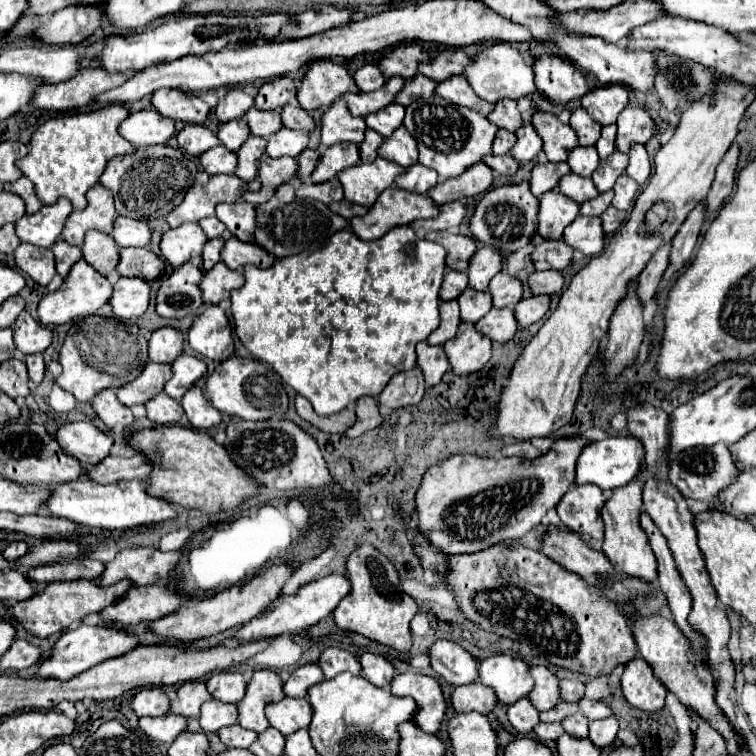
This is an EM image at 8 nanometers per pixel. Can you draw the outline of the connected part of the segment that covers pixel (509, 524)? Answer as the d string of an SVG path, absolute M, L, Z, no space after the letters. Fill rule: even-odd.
M560 437L548 453L536 459L452 455L440 461L426 471L416 493L420 531L448 555L476 553L502 541L522 539L574 485L576 459L588 443L582 437Z

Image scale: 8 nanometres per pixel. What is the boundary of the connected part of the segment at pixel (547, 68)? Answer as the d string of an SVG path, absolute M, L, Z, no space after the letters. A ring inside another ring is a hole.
M546 55L534 63L536 87L538 93L550 103L566 105L570 101L582 99L592 87L586 81L586 75L574 67L572 61Z

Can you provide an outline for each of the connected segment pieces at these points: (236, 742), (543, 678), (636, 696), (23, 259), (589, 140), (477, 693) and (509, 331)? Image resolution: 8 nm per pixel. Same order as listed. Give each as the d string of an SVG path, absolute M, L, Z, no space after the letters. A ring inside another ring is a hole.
M240 725L224 727L224 729L218 731L218 735L220 735L220 739L222 739L222 743L226 747L240 747L240 749L248 749L256 741L256 737L258 737L256 731L242 729Z
M530 667L536 687L532 689L530 701L538 711L550 711L560 703L560 679L546 667Z
M636 657L632 663L628 663L628 667L624 667L622 693L632 707L646 713L654 713L664 707L664 699L668 691L652 675L652 667L648 667L644 659Z
M22 243L14 255L16 255L16 265L42 287L46 287L56 275L54 255L50 249L38 249L28 243Z
M584 109L572 111L570 125L580 139L580 145L594 145L600 139L600 129L602 127Z
M470 683L456 687L452 693L452 707L456 713L468 713L468 711L478 711L478 713L490 713L496 707L498 699L492 687L486 687L482 683Z
M492 307L488 315L484 315L478 323L476 329L480 333L484 333L486 337L490 337L492 341L498 343L506 343L514 337L516 329L518 329L518 321L514 317L514 311L504 307L504 309L496 309Z

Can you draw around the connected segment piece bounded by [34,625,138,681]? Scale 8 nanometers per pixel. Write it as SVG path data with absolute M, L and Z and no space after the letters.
M78 625L74 631L62 633L62 637L52 647L52 653L38 665L34 677L66 681L66 679L72 679L74 675L80 675L82 671L106 661L106 659L114 659L114 657L120 657L120 655L128 653L136 645L138 645L138 639L134 635L124 633L124 631L94 627L94 625L92 627L90 625Z

